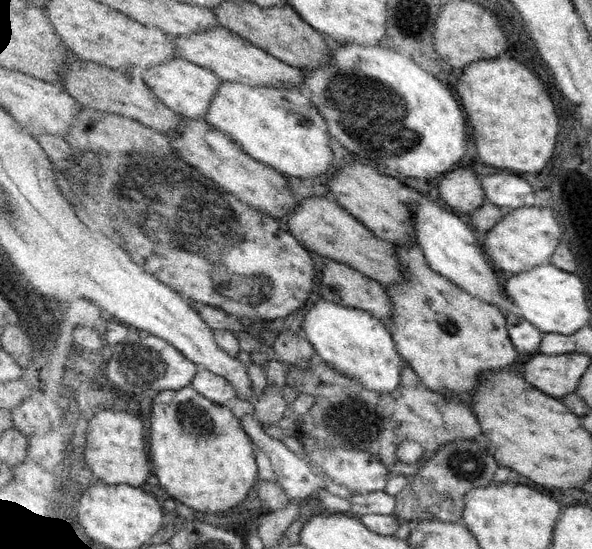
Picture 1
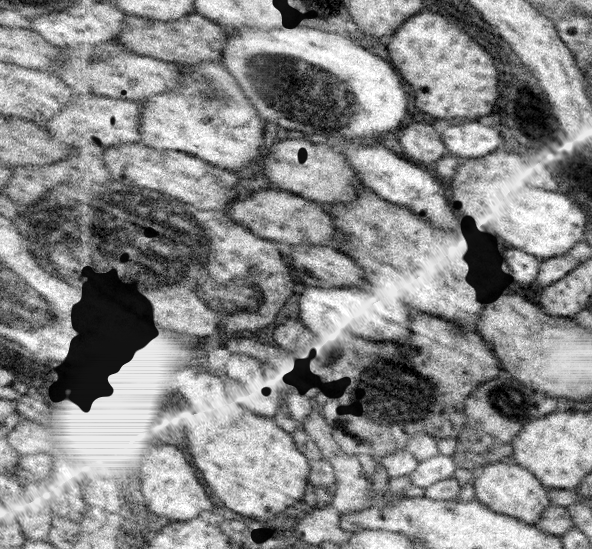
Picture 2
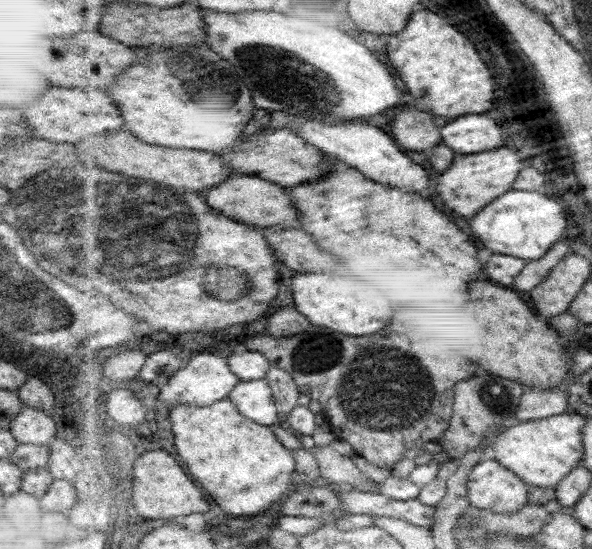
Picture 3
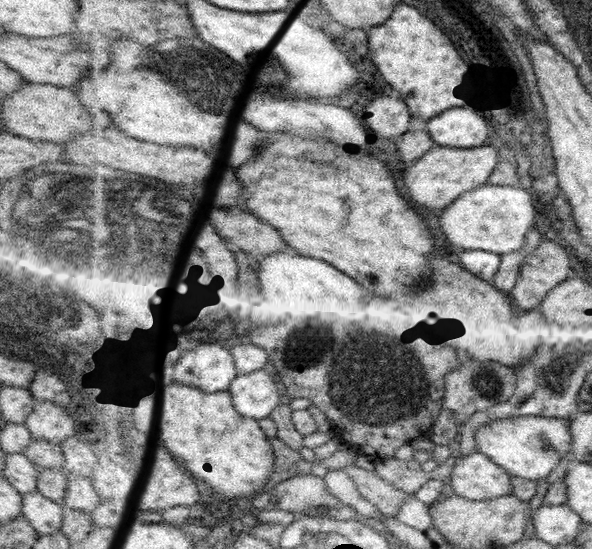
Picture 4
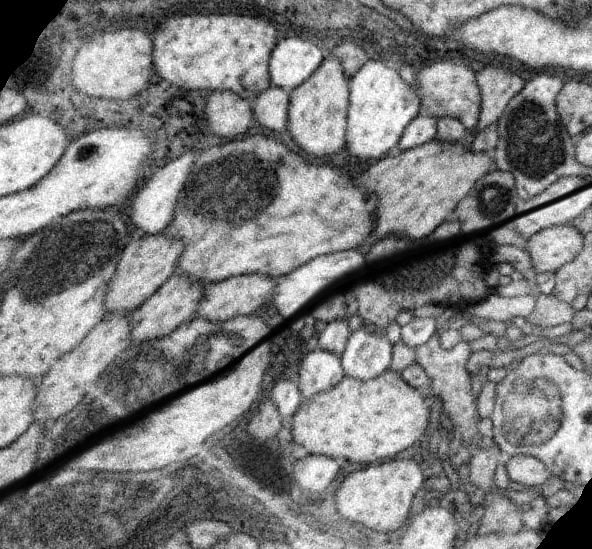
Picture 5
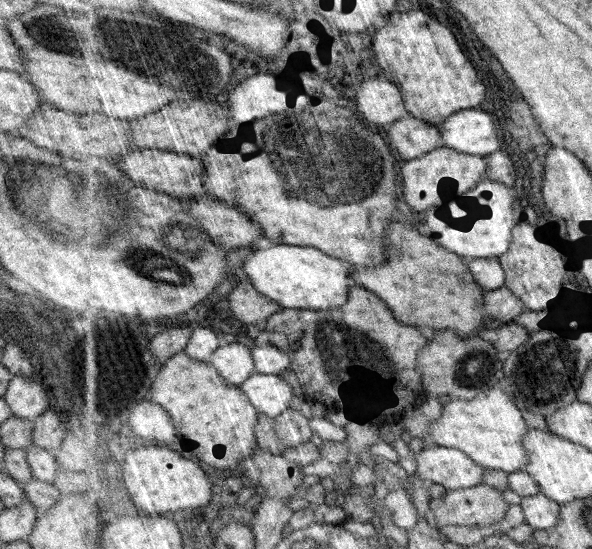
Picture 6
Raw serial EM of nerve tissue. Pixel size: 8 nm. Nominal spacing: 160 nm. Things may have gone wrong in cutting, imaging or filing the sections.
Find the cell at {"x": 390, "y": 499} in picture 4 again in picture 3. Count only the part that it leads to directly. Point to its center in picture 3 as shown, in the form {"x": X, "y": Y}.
{"x": 337, "y": 469}

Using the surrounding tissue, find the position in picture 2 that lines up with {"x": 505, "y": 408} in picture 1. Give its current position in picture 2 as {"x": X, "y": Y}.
{"x": 538, "y": 344}

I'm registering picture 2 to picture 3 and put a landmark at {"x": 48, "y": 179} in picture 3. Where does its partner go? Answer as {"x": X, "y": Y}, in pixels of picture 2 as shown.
{"x": 43, "y": 182}

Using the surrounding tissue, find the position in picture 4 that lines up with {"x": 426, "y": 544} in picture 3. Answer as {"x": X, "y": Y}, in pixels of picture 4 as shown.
{"x": 422, "y": 541}

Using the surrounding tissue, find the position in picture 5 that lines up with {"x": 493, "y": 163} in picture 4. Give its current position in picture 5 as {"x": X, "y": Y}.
{"x": 343, "y": 56}

